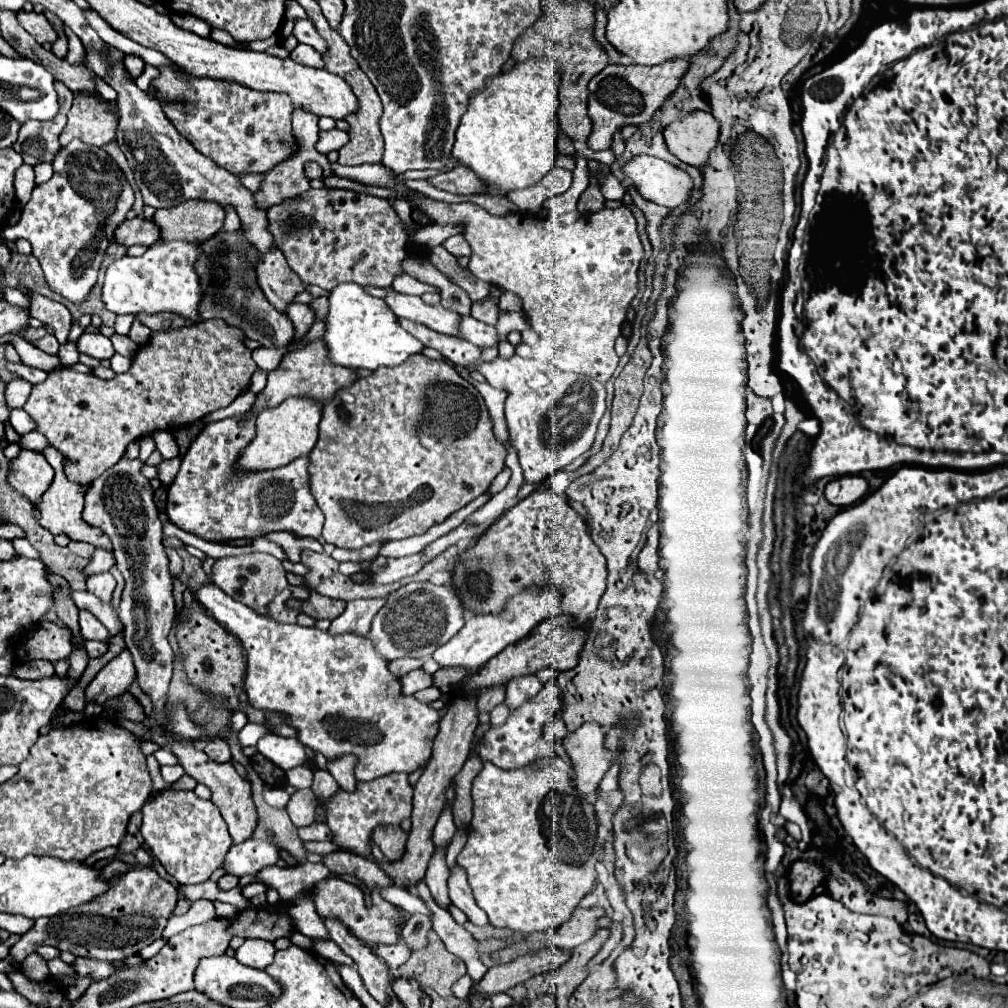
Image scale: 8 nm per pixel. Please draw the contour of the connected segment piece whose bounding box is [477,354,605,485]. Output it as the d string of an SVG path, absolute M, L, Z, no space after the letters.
M540 354L529 359L524 359L519 355L513 355L511 359L497 357L493 363L481 363L477 371L485 375L491 387L503 389L507 393L505 417L507 417L511 439L519 453L519 463L525 473L525 483L531 483L531 485L543 483L543 479L567 467L573 459L577 459L579 455L591 449L599 419L605 413L605 385L603 383L585 375L565 373L557 369L553 363L549 363L547 359L543 359L543 355L540 356Z

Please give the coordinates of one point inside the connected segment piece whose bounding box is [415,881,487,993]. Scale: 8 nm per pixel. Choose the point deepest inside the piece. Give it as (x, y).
(457, 940)

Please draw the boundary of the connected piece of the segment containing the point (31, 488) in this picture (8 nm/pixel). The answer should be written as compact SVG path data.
M23 449L21 455L11 461L9 481L31 503L37 503L53 483L53 475L53 467L47 463L43 453Z

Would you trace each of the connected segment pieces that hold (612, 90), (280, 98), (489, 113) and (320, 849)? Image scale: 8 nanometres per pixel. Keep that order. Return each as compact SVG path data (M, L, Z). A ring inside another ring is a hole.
M671 59L661 65L607 65L599 75L589 83L589 117L593 119L593 131L587 139L587 145L595 151L609 149L613 133L625 125L647 123L655 111L659 111L669 95L679 87L685 71L689 69L687 59Z
M177 65L157 69L159 77L151 81L151 89L167 119L199 153L229 173L265 175L297 151L291 125L293 103L289 95L253 91L239 83L221 83L221 79L193 79L193 75L181 71Z
M533 57L533 59L527 59L527 61L521 61L521 63L515 63L515 67L507 73L499 73L499 75L493 75L491 79L485 81L485 87L483 91L477 91L475 95L471 95L469 99L469 105L467 105L467 111L461 115L459 119L459 127L455 131L455 145L453 145L453 157L457 161L461 161L463 165L467 165L469 169L473 169L491 189L493 193L489 195L507 195L509 191L515 191L515 189L525 189L525 187L531 187L535 183L539 183L549 171L555 166L555 159L558 154L556 143L559 132L559 121L557 116L557 110L559 107L558 100L559 93L559 63L555 59L539 59L539 57Z
M323 841L323 843L305 843L305 849L311 853L321 853L321 855L329 855L335 851L343 851L341 847L337 847L333 841Z

